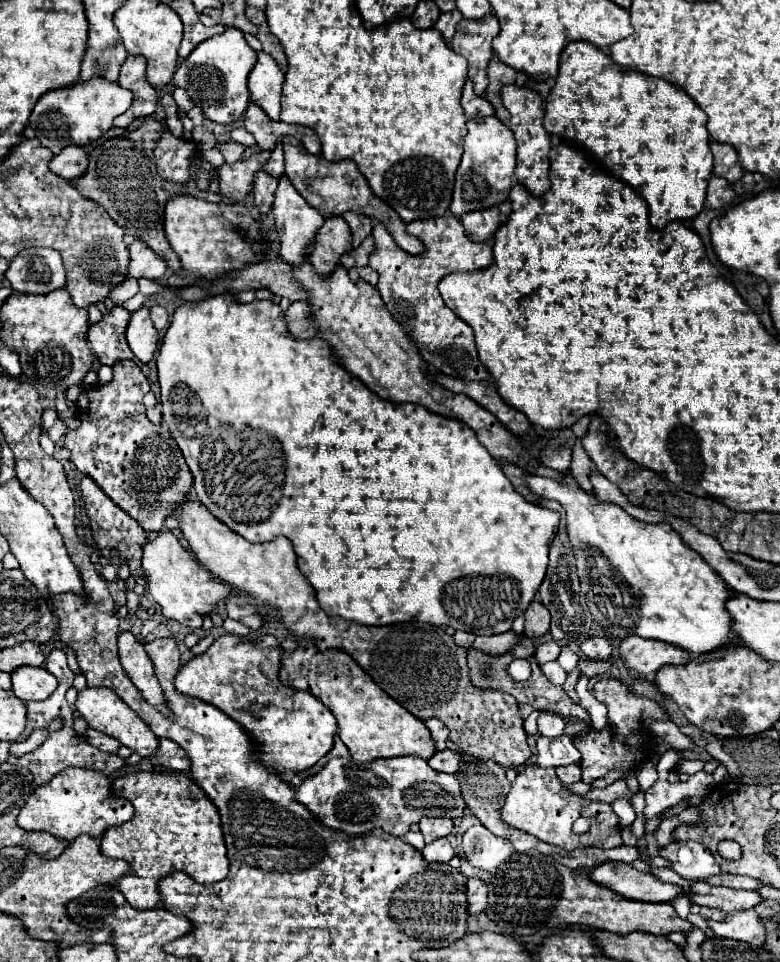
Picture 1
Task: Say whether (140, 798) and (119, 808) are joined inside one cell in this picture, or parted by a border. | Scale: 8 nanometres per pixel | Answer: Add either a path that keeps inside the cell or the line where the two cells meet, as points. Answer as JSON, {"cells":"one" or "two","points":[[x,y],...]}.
{"cells":"two","points":[[99,840],[101,840],[109,828],[119,827],[127,823],[135,813],[134,806],[130,801],[115,796],[112,793],[112,782]]}

